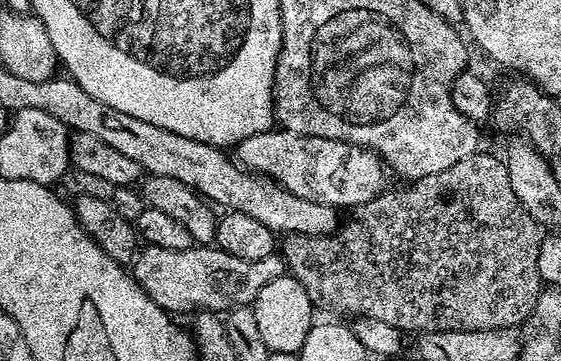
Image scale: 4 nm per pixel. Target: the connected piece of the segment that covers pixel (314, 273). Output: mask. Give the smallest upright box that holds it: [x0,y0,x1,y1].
[280,152,544,332]

